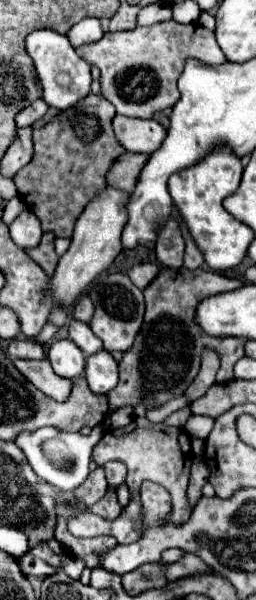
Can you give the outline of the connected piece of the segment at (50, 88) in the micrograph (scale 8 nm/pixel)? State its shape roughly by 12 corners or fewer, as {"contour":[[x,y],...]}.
{"contour":[[50,29],[26,37],[54,109],[90,95],[90,65],[66,35]]}

